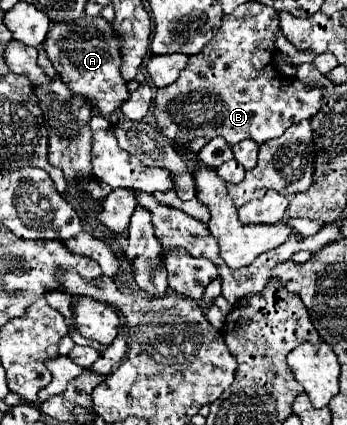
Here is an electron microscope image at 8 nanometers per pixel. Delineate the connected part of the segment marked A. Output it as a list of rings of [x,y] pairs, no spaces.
[[[79,17],[75,23],[55,23],[45,39],[45,51],[55,71],[75,95],[83,95],[101,115],[115,113],[129,97],[127,81],[121,77],[119,41],[113,37],[111,25],[103,17]]]

